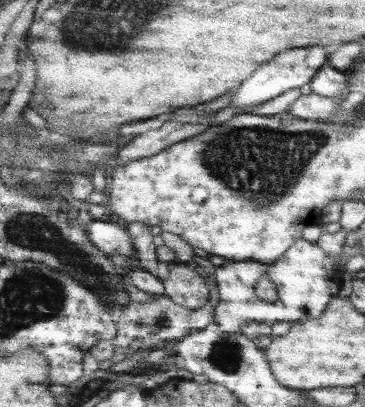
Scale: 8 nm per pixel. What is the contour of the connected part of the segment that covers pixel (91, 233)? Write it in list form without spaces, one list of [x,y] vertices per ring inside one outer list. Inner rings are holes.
[[[100,219],[90,220],[84,228],[86,228],[87,238],[89,238],[91,244],[107,256],[131,257],[134,254],[131,237],[117,223],[104,222]]]

